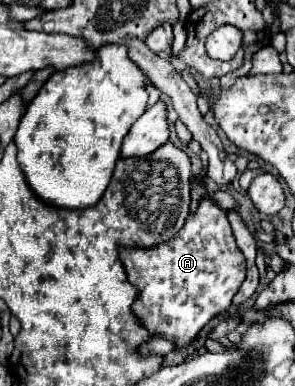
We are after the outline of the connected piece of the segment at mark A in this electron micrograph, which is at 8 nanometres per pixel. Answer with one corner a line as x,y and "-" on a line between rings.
203,199
197,213
187,217
183,229
169,243
155,249
127,247
119,255
129,281
141,289
133,311
153,335
167,337
177,347
189,345
205,323
229,309
247,269
229,219
213,199

